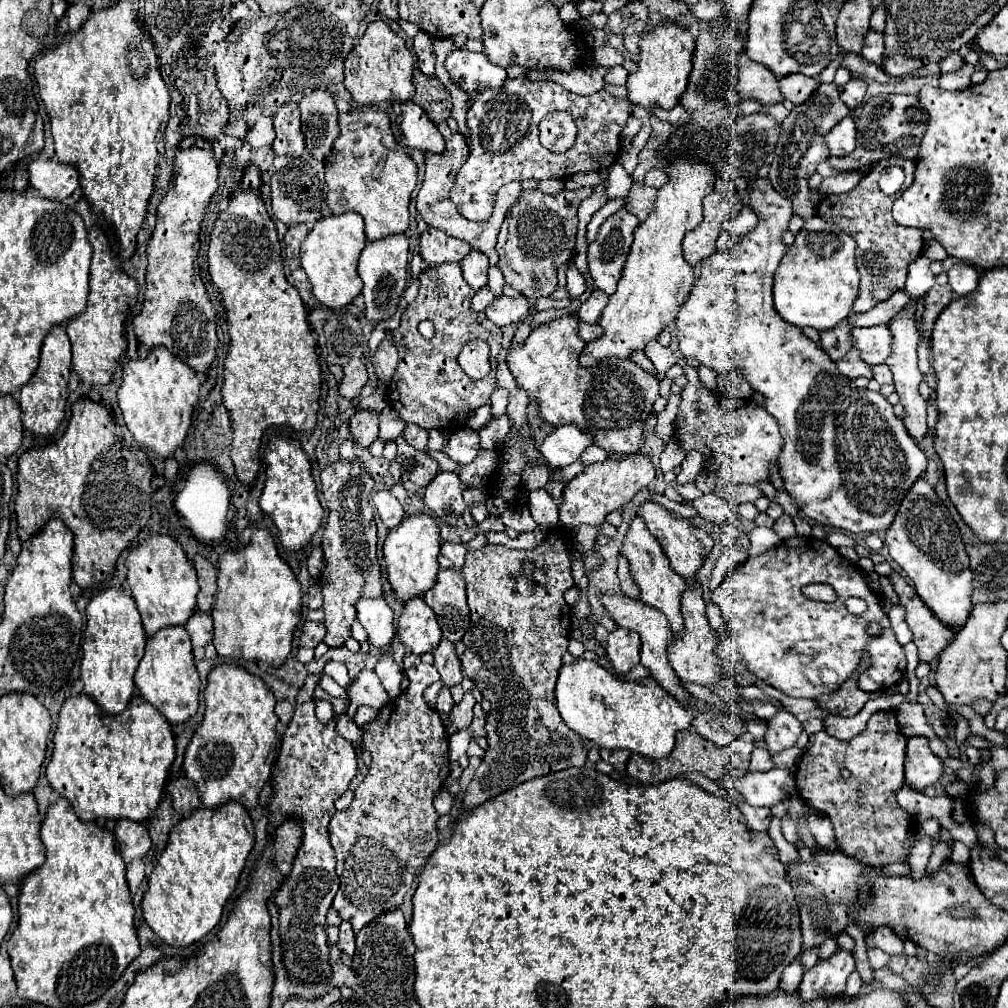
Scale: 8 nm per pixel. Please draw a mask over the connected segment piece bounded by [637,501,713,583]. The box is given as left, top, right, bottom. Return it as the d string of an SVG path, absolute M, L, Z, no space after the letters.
M645 501L645 503L637 509L637 513L643 517L647 529L655 535L655 539L657 539L659 545L663 547L663 553L667 555L671 569L673 569L677 575L685 577L689 583L693 583L697 571L699 571L701 565L705 563L705 557L707 557L707 555L711 553L711 549L713 549L713 539L711 539L711 535L709 535L705 529L699 529L699 527L691 525L687 519L675 515L673 511L667 511L665 507L661 507L661 505L653 503L653 501Z

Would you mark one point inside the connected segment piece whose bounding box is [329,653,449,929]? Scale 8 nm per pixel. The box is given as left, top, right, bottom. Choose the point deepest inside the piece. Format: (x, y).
(390, 829)

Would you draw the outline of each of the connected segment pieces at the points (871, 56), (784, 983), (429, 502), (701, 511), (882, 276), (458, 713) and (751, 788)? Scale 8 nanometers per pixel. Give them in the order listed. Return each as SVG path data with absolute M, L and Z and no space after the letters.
M875 29L867 31L867 37L861 49L861 57L875 65L883 63L883 33L881 31L875 31Z
M795 959L785 971L783 971L783 979L781 979L781 989L785 989L787 993L795 993L797 991L797 987L799 987L799 983L801 983L801 979L803 979L803 975L805 975L805 967L803 967L803 963L799 961L799 959Z
M441 471L427 487L425 487L425 505L429 507L431 515L437 519L455 525L461 513L467 509L463 501L463 483L457 473Z
M715 493L701 495L691 505L697 509L697 515L701 519L705 519L709 523L715 523L715 525L729 521L731 515L733 515L731 505L727 505L727 501L723 501L723 497L715 497Z
M891 157L891 159L879 161L877 167L873 167L859 181L859 185L853 191L849 191L845 195L825 195L817 207L817 215L823 221L831 221L831 223L839 225L845 233L849 233L857 241L857 249L859 249L857 267L861 273L861 285L859 285L859 295L853 305L855 313L869 311L879 301L889 299L893 295L893 291L901 289L907 279L909 263L915 261L923 253L923 245L925 245L923 231L895 223L895 219L891 217L891 205L897 199L897 195L885 195L879 189L877 181L879 181L883 169L893 167L893 165L899 165L901 169L905 169L905 185L903 187L907 189L911 185L911 181L915 179L915 163L909 159Z
M465 693L461 703L457 703L451 709L451 721L453 721L455 729L451 729L449 733L455 733L455 731L471 725L471 721L473 721L473 705L475 705L475 697L471 693Z
M771 769L767 773L747 773L741 779L731 775L723 777L725 789L741 793L749 805L773 807L787 799L785 785L795 785L795 777L789 769Z

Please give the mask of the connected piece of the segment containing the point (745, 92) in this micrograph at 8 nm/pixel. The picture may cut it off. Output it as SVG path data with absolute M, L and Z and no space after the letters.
M745 49L737 53L737 67L739 67L737 91L743 99L759 101L763 107L783 103L783 95L779 93L777 79L771 73L771 69L751 61Z

